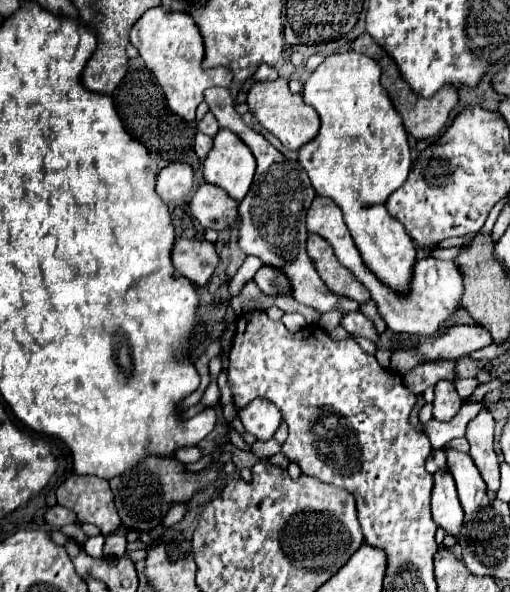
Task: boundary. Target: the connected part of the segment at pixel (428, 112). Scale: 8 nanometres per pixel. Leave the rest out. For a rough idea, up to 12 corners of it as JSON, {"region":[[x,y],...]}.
{"region":[[366,34],[352,40],[380,64],[380,84],[414,140],[442,132],[458,92],[446,86],[420,98]]}

